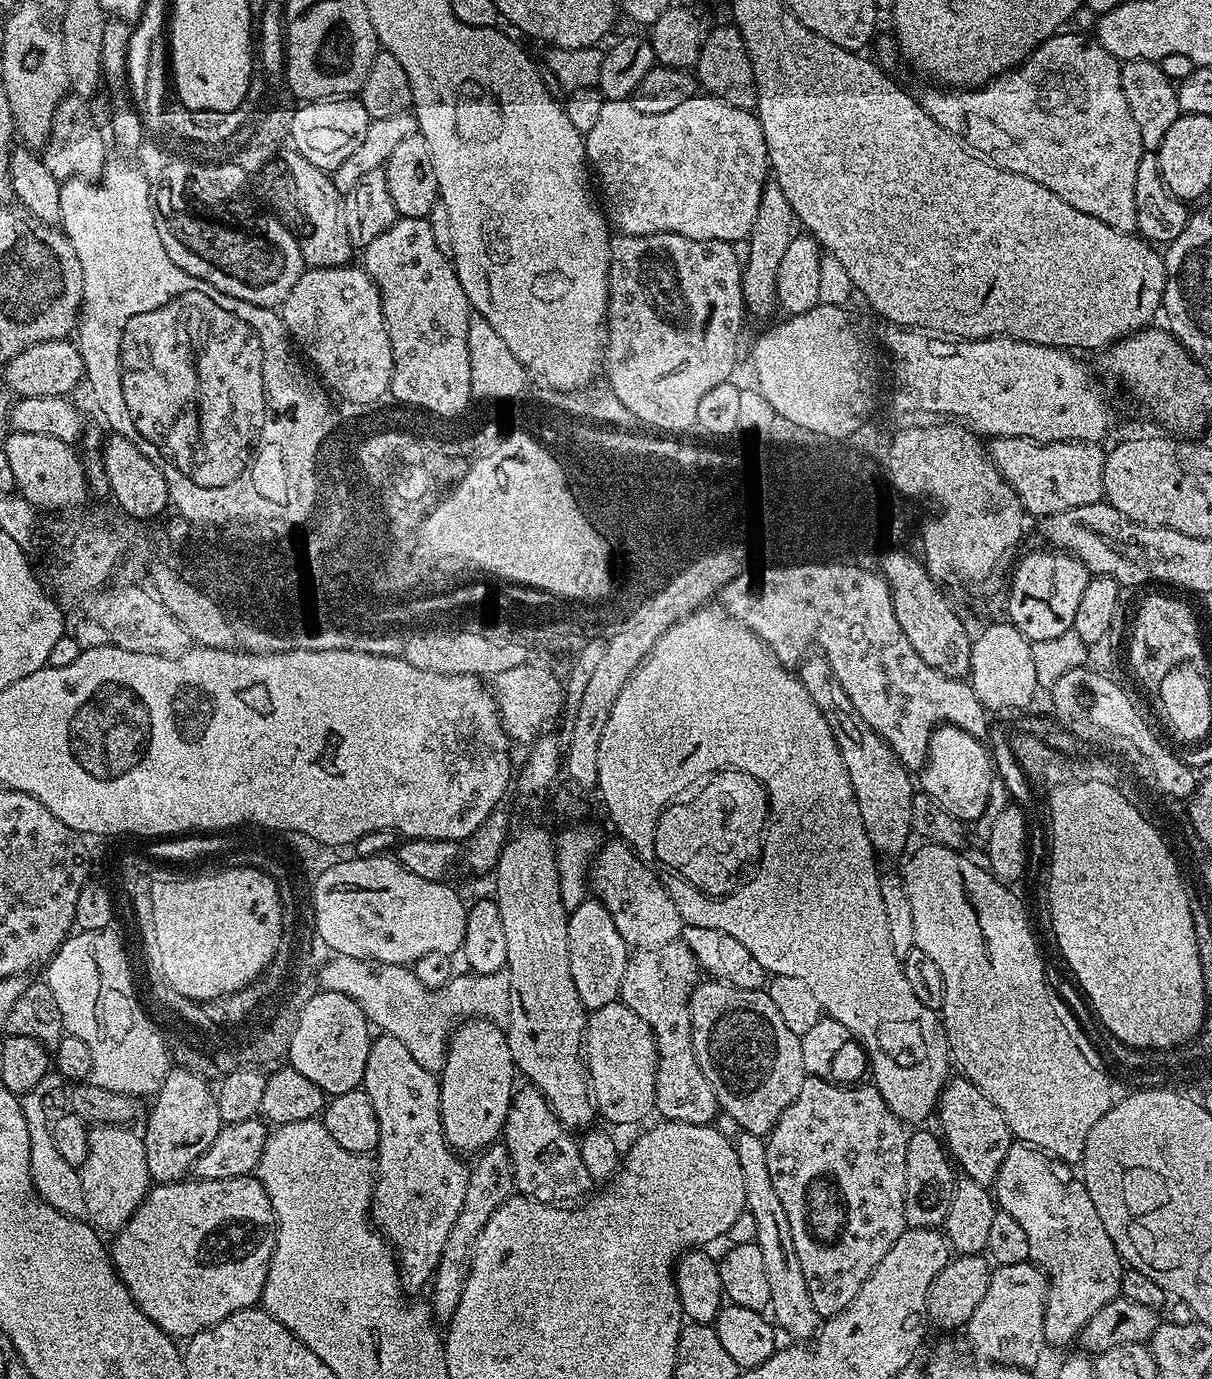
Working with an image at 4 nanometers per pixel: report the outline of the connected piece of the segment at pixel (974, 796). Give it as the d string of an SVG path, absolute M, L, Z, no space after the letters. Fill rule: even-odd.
M960 726L937 727L928 743L926 767L919 773L918 784L949 812L949 817L975 822L986 810L994 765L989 749L963 730L968 731Z

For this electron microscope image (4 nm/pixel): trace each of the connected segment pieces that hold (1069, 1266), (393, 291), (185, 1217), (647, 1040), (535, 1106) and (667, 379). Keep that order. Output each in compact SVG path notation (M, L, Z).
M1016 1142L1013 1143L1012 1149L1006 1154L994 1185L994 1196L998 1201L999 1207L1003 1211L1008 1212L1010 1218L1014 1218L1014 1222L1018 1222L1022 1226L1022 1230L1026 1230L1026 1238L1030 1238L1031 1263L1039 1265L1048 1277L1048 1299L1044 1310L1044 1344L1049 1349L1050 1347L1064 1348L1067 1346L1068 1340L1075 1341L1080 1329L1092 1319L1092 1316L1098 1314L1098 1310L1102 1310L1102 1306L1106 1306L1111 1300L1115 1300L1121 1295L1120 1283L1126 1271L1126 1265L1120 1255L1120 1251L1116 1249L1116 1244L1110 1238L1110 1234L1106 1234L1106 1226L1102 1226L1102 1218L1098 1218L1098 1210L1086 1190L1083 1179L1076 1177L1075 1180L1074 1177L1068 1176L1065 1180L1059 1180L1056 1177L1056 1167L1058 1167L1057 1161L1049 1153L1023 1142Z
M409 216L397 218L394 223L386 230L382 230L382 234L378 234L378 238L374 238L374 242L370 242L362 250L362 267L371 280L376 283L376 288L380 292L380 301L382 302L382 314L384 315L384 325L388 331L390 338L390 350L392 351L392 386L390 395L393 401L401 404L407 404L409 401L415 401L415 404L425 404L430 408L439 409L439 412L456 412L464 405L465 397L472 397L471 390L471 368L470 358L468 357L468 322L470 317L470 305L466 294L460 285L460 279L456 276L456 270L453 261L449 257L438 250L438 245L434 240L434 230L427 218L419 220L418 218L410 218Z
M255 1175L235 1176L229 1180L197 1180L185 1179L175 1184L156 1184L145 1196L139 1208L124 1224L120 1231L115 1233L116 1241L110 1244L110 1259L116 1275L128 1293L136 1300L136 1305L167 1335L173 1338L191 1338L198 1335L204 1328L222 1322L230 1314L234 1314L243 1308L253 1307L261 1299L264 1289L264 1276L268 1270L268 1262L273 1249L273 1217L271 1204L263 1185Z
M619 1002L592 1008L584 1025L582 1059L595 1107L612 1124L636 1124L656 1106L656 1039L634 1010Z
M524 1086L521 1092L519 1089L513 1095L512 1106L504 1122L502 1143L512 1155L512 1167L518 1173L519 1187L521 1184L524 1187L521 1189L528 1190L531 1184L537 1184L540 1189L534 1192L535 1199L544 1204L564 1206L572 1202L568 1200L579 1201L593 1191L594 1181L582 1162L577 1141L568 1136L571 1136L569 1129L560 1123L538 1089Z
M655 232L654 234L646 234L645 236L626 236L623 234L617 235L615 239L611 241L610 247L612 249L612 260L608 264L608 314L606 317L606 347L602 352L602 372L603 375L608 375L608 381L606 381L607 387L610 389L611 395L614 400L621 404L623 411L633 416L636 420L641 420L644 424L649 424L652 428L661 428L659 430L664 434L680 434L684 427L688 423L693 423L696 420L696 407L698 402L702 398L702 394L706 394L706 390L710 390L714 386L719 384L729 383L733 379L732 371L735 370L736 364L732 360L716 360L720 356L720 352L732 352L736 348L736 339L740 336L740 323L743 322L744 316L746 317L746 309L744 307L744 291L742 290L742 260L741 257L736 257L736 252L731 243L727 240L691 240L686 238L682 234L674 234L673 232Z

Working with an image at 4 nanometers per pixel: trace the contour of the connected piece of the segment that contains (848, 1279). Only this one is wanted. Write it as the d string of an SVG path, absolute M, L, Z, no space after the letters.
M808 1076L798 1098L786 1106L766 1137L766 1166L784 1211L784 1224L792 1235L791 1251L802 1266L810 1302L814 1302L814 1310L822 1318L837 1316L854 1302L874 1266L882 1262L886 1250L906 1231L905 1125L889 1110L875 1086L860 1087L864 1086L841 1086Z

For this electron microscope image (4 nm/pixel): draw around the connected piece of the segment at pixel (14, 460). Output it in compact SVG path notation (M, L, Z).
M12 432L2 444L2 451L6 458L10 458L19 495L27 499L36 510L42 508L58 510L65 500L73 498L73 490L68 485L77 476L86 474L85 465L82 460L80 464L79 458L76 457L76 450L73 445L62 442L46 432L42 434Z

